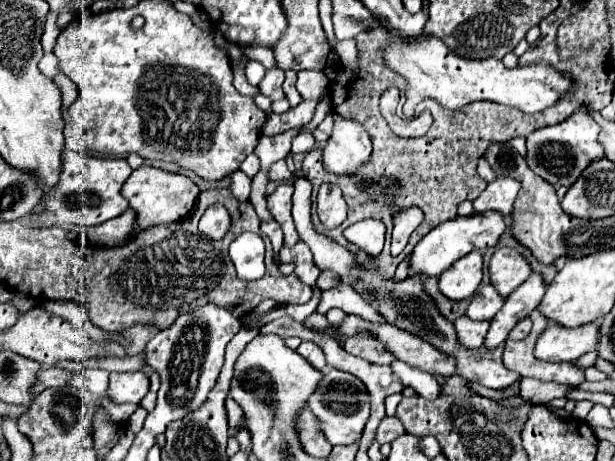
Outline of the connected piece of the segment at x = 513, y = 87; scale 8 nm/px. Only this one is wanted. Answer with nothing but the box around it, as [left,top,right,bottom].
[386,36,574,116]

